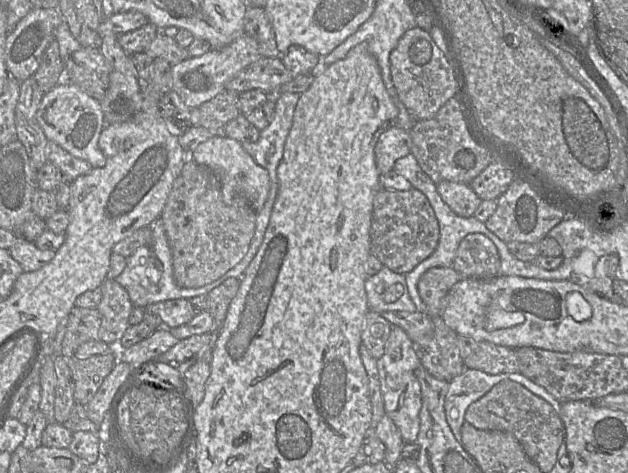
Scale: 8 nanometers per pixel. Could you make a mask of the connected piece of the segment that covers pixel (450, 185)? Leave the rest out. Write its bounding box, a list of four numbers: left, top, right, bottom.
[437,180,482,217]

